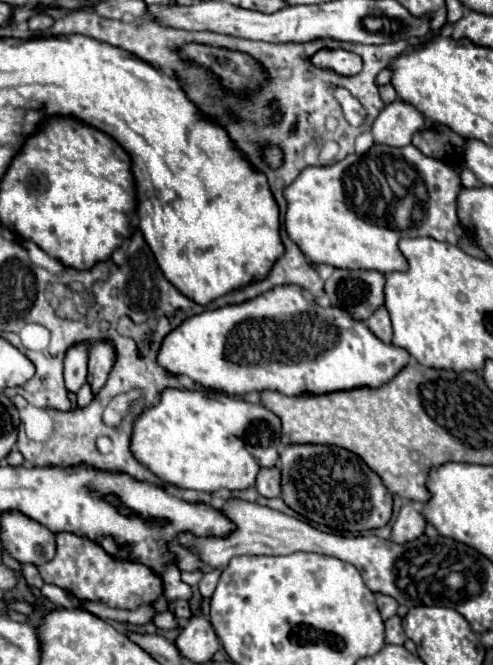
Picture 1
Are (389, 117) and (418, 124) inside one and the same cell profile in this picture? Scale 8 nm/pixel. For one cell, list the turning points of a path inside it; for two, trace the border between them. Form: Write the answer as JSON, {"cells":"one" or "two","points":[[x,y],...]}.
{"cells":"one","points":[[399,108]]}

